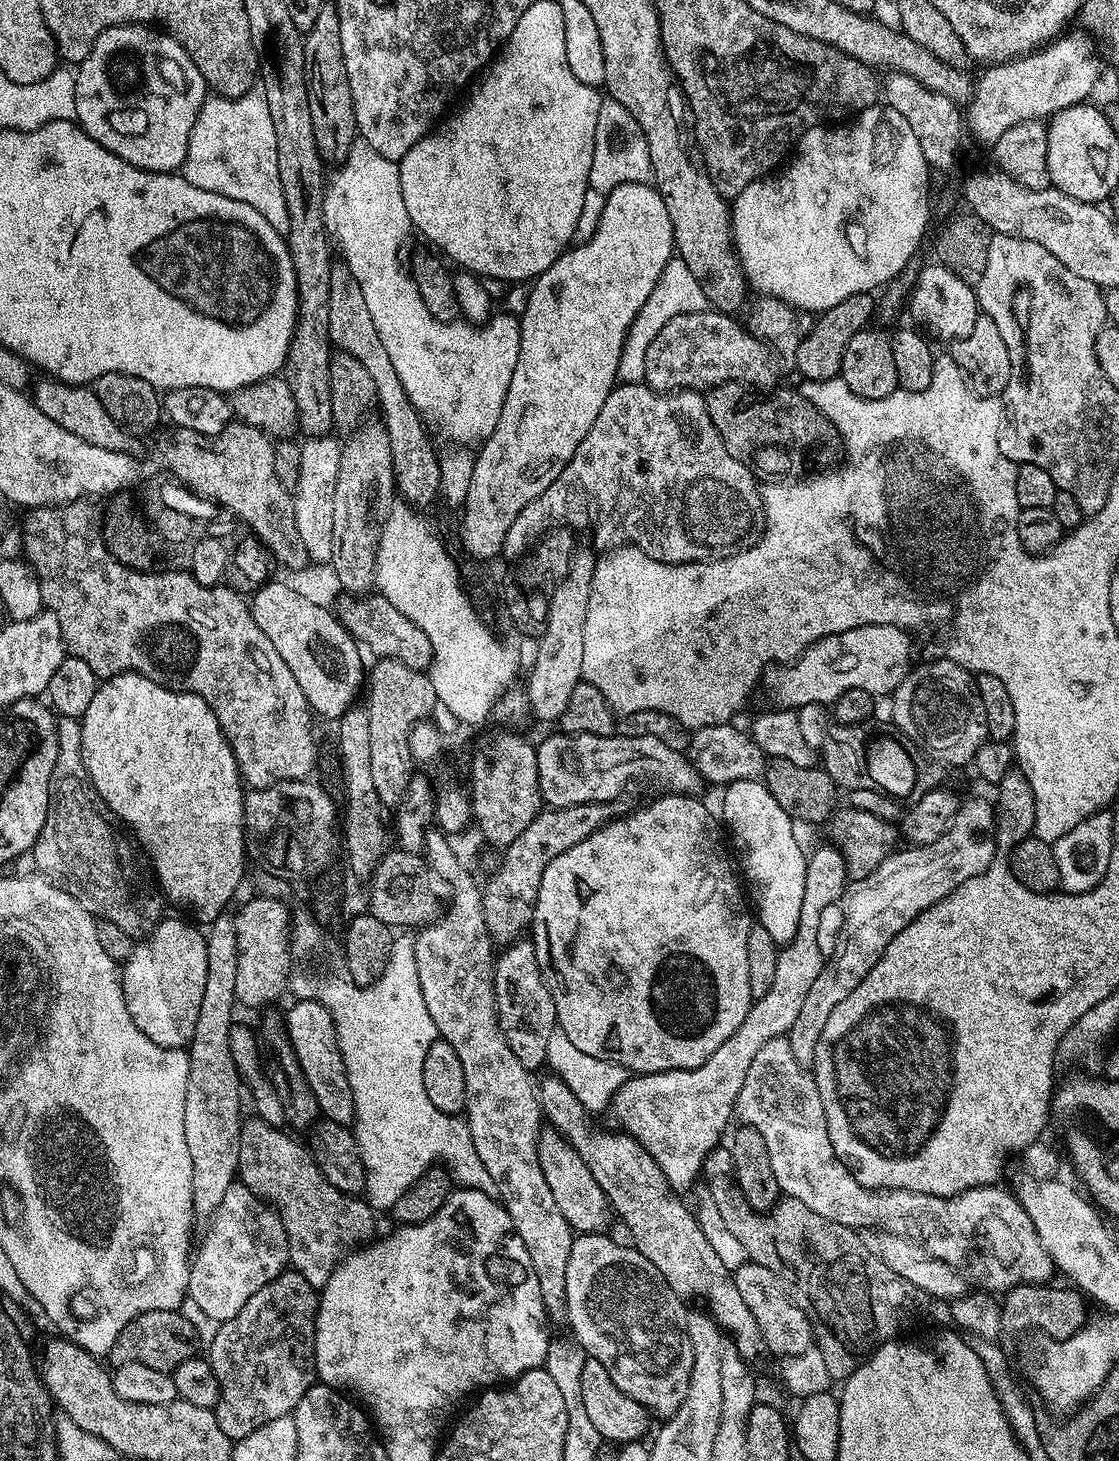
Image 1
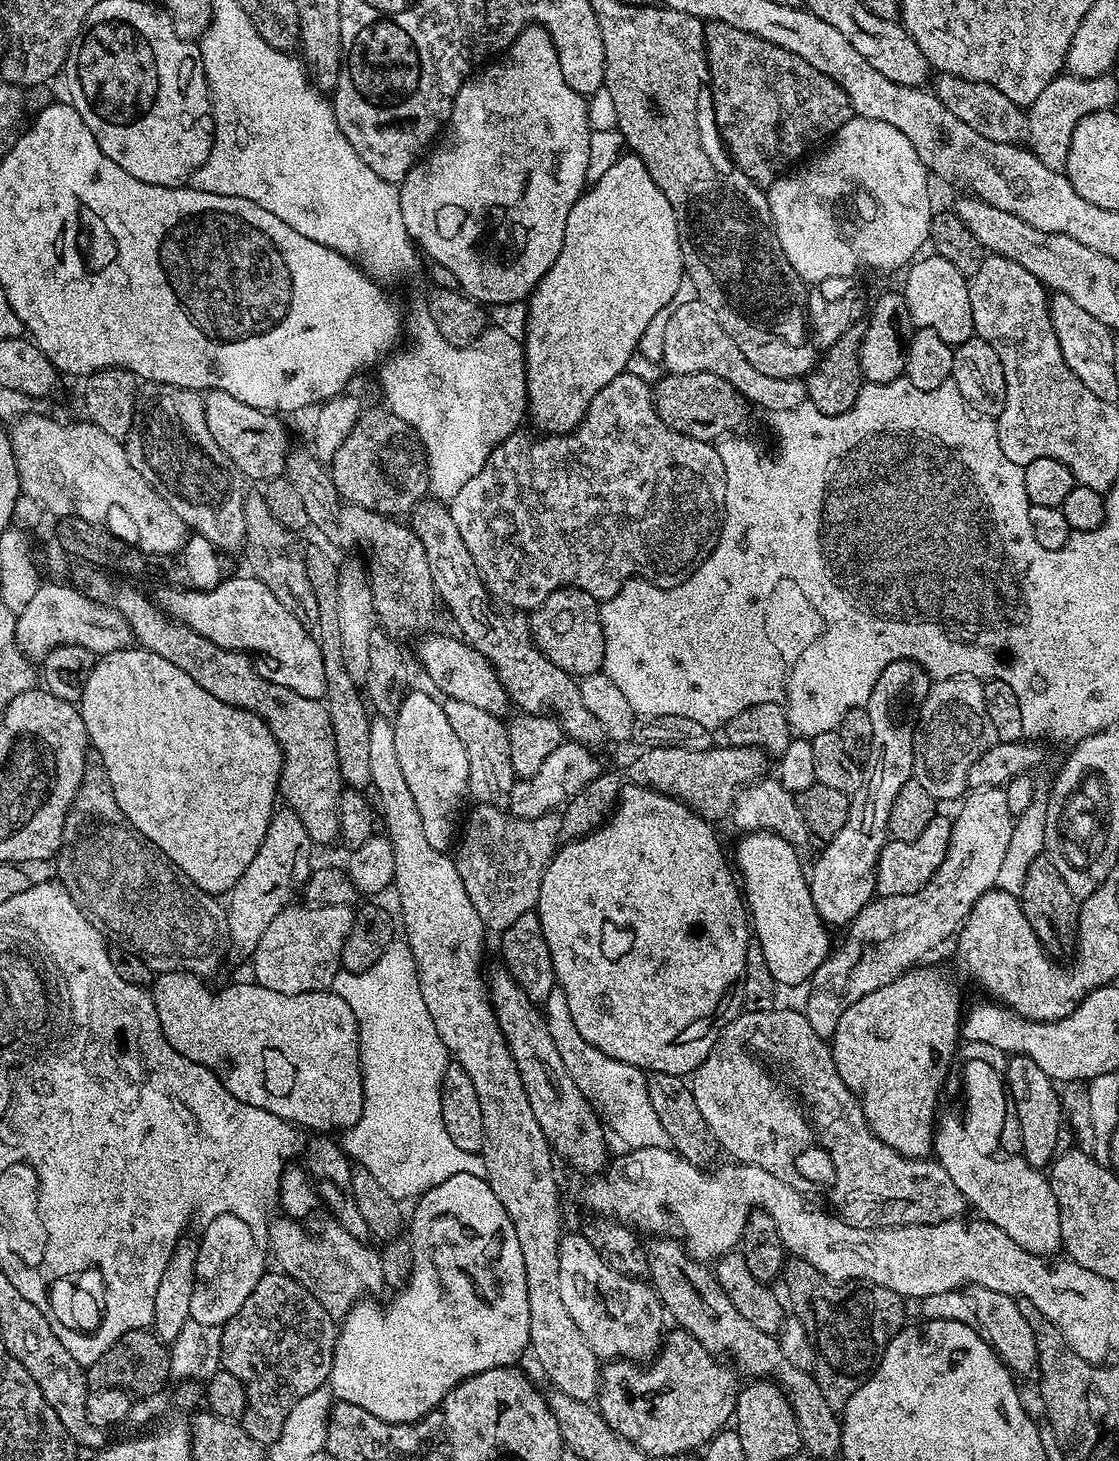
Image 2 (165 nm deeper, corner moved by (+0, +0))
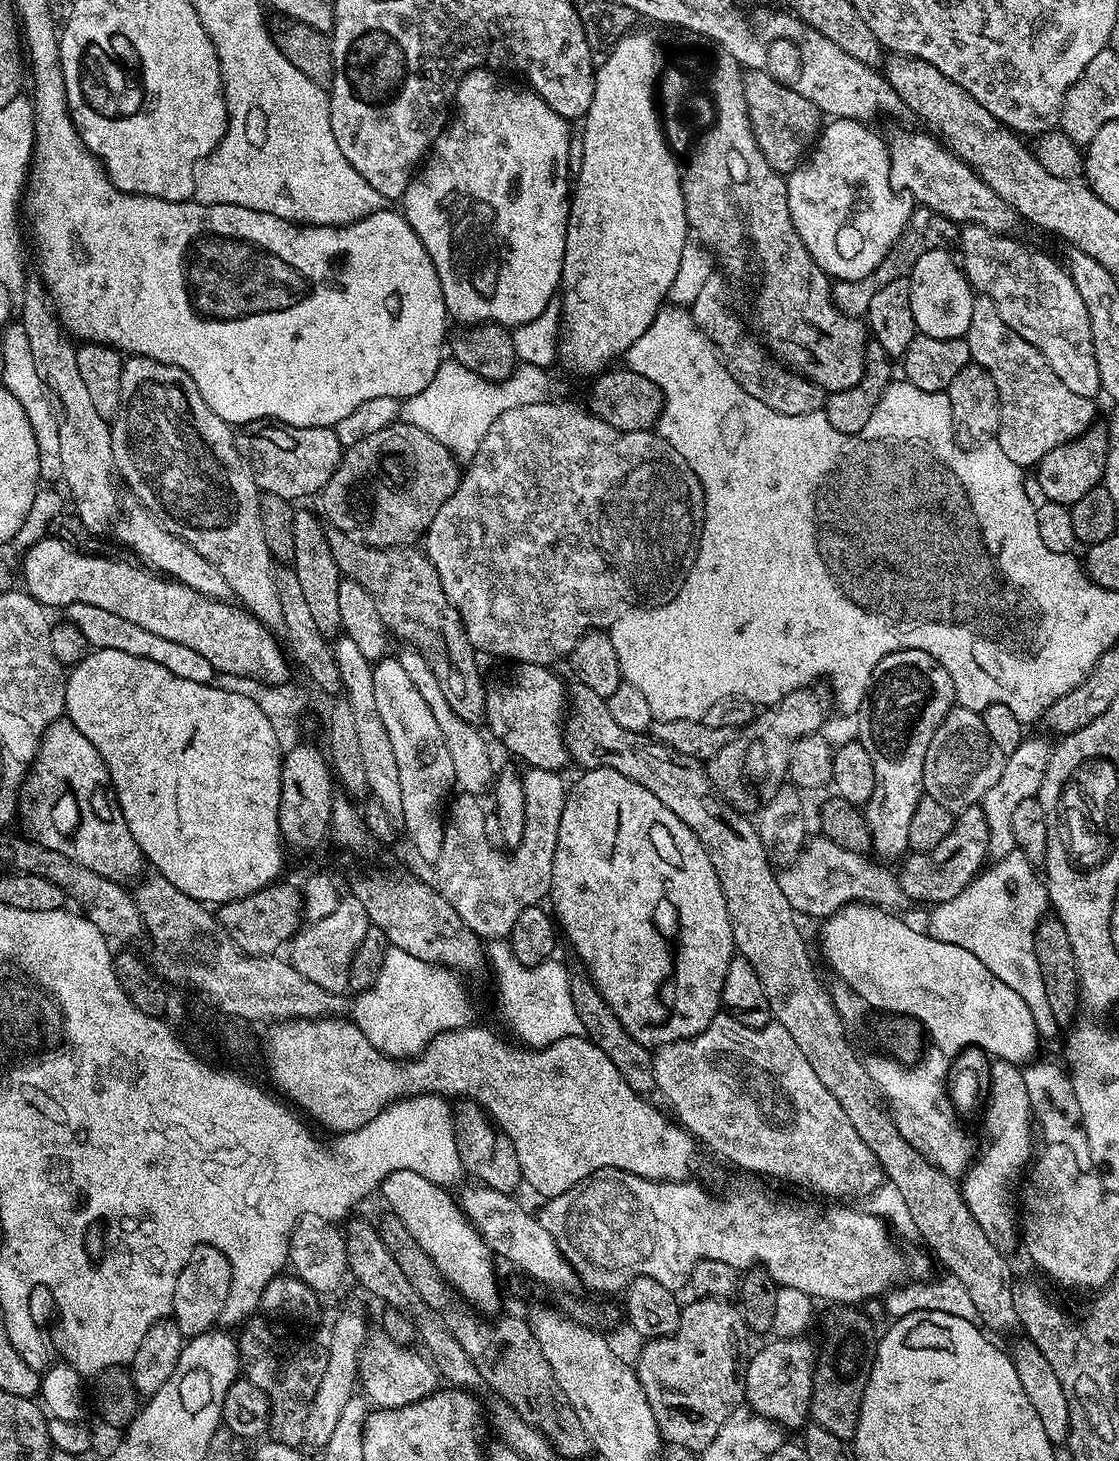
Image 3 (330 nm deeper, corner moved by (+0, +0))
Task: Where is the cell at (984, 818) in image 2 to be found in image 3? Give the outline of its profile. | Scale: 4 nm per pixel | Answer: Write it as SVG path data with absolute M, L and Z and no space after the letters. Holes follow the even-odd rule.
M1029 735L1018 746L1018 750L1014 750L1014 754L1006 757L1002 778L998 778L998 782L994 782L994 786L990 786L990 790L986 790L984 795L982 807L988 827L988 850L993 861L1011 857L1017 851L1013 829L1014 809L1021 802L1026 802L1026 798L1036 796L1042 786L1044 771L1052 757L1053 745L1047 744L1043 740L1045 737L1040 736Z

